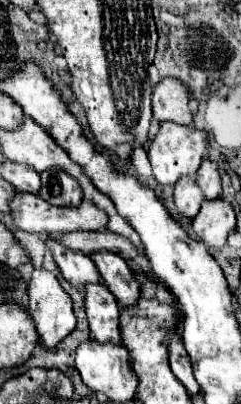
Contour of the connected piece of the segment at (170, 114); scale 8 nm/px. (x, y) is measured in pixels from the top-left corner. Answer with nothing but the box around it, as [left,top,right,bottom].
[152,76,194,124]

